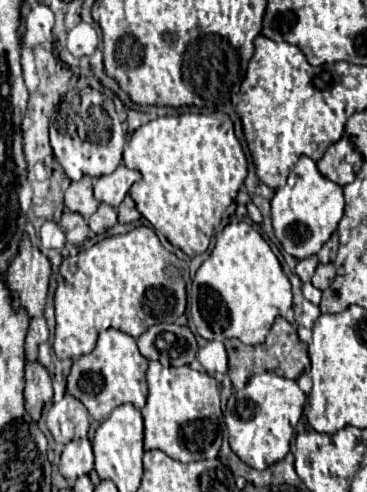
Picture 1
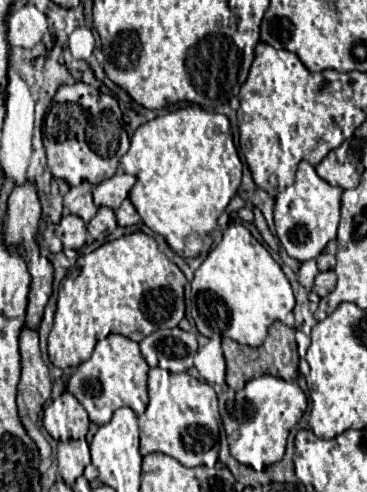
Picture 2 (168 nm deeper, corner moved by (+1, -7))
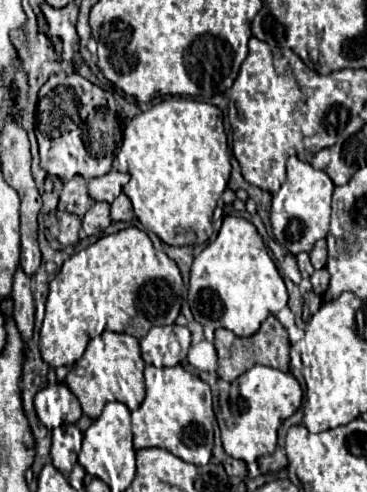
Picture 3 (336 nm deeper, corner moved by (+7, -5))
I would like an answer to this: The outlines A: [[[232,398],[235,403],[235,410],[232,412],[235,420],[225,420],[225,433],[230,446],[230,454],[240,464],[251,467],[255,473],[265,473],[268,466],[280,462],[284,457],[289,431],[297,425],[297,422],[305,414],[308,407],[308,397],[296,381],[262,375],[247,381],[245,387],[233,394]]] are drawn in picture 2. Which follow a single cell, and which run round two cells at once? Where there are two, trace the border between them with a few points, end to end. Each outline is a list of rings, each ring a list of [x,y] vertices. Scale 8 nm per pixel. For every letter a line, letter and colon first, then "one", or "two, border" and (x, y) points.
A: one

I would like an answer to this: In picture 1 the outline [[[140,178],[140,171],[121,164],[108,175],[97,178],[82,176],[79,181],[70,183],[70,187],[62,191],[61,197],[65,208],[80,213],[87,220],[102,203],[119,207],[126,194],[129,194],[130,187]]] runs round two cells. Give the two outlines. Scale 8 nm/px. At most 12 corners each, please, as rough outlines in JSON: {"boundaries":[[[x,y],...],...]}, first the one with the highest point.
{"boundaries":[[[121,164],[95,178],[99,203],[119,207],[140,171]],[[85,175],[61,193],[65,208],[86,220],[101,204]]]}

